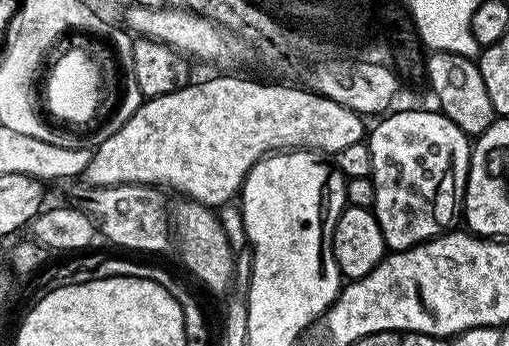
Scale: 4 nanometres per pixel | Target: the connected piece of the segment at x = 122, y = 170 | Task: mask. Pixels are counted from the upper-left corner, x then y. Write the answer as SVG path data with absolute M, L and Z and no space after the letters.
M215 75L219 77L211 77L208 81L199 81L188 83L183 88L173 91L169 95L161 95L144 100L143 104L127 123L115 135L109 135L109 139L105 139L105 143L94 146L94 153L89 165L85 167L82 173L82 180L88 185L96 185L97 187L109 187L110 185L150 185L152 187L164 187L168 185L171 189L176 189L179 195L184 198L200 201L202 205L212 207L220 207L231 196L238 194L243 188L243 181L249 175L249 171L262 157L270 157L272 153L281 153L293 149L305 149L314 151L320 155L333 155L337 151L342 151L351 144L364 140L365 129L363 133L364 118L358 113L349 111L349 107L341 107L341 103L333 103L333 99L322 97L311 92L306 87L294 89L291 85L262 85L259 81L250 81L247 77L235 77L239 75Z

